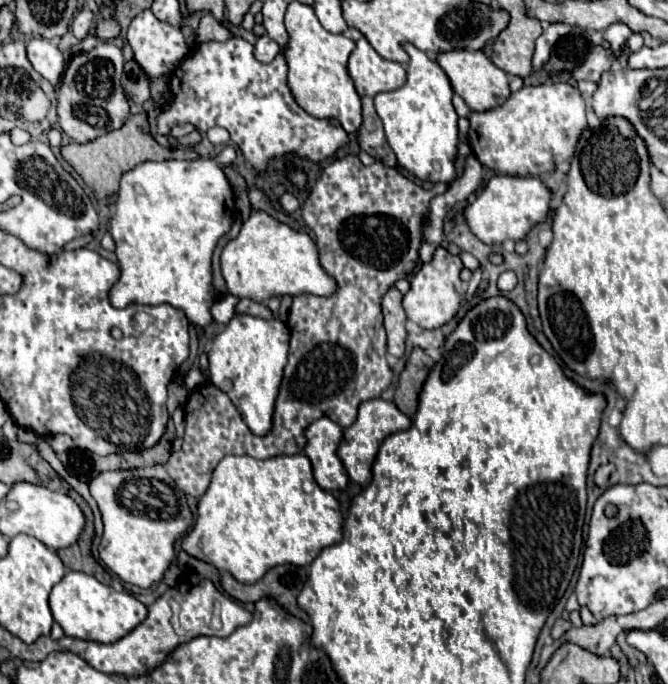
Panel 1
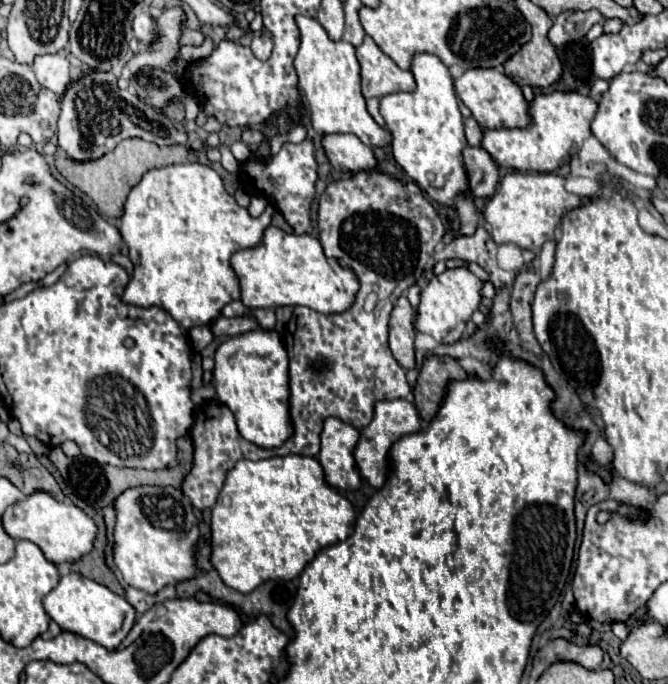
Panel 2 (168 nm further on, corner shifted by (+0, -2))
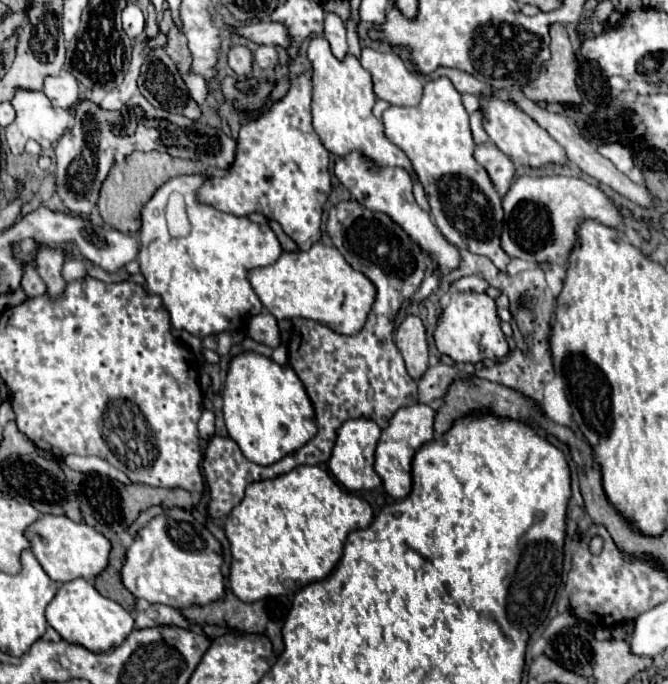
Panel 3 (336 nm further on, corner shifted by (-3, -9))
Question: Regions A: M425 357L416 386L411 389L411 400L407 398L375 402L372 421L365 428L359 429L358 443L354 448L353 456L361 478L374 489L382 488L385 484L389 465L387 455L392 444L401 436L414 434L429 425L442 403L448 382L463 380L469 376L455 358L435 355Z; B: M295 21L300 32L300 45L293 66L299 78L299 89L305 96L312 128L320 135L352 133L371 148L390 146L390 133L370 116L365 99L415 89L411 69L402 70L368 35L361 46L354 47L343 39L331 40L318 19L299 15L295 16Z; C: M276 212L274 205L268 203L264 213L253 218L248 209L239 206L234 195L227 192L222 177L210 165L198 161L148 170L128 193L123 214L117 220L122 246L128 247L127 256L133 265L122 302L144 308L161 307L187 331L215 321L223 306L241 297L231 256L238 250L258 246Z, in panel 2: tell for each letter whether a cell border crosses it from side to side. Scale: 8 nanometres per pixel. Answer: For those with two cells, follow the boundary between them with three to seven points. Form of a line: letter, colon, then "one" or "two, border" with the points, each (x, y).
A: two, border (411, 399), (417, 413), (422, 427)
B: two, border (355, 47), (354, 53), (359, 66), (360, 91), (365, 98)
C: one

